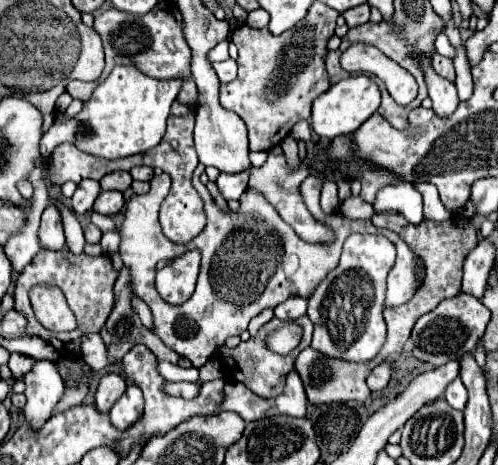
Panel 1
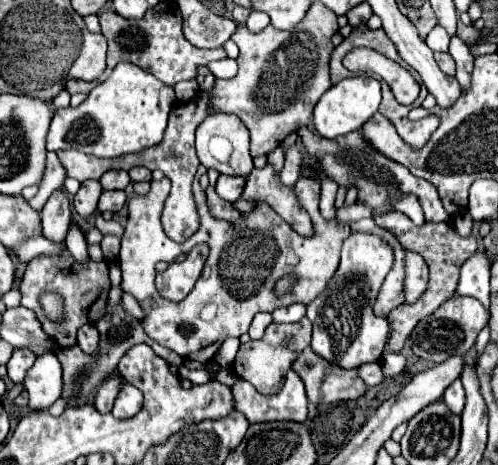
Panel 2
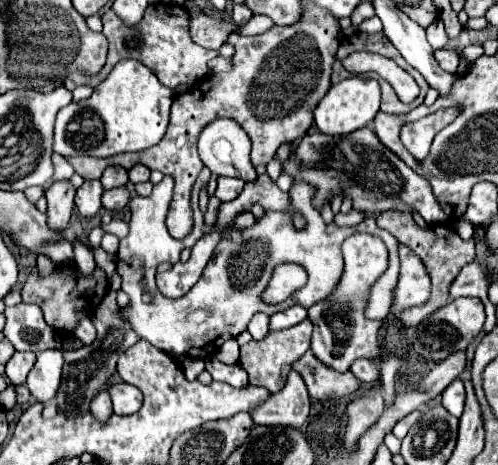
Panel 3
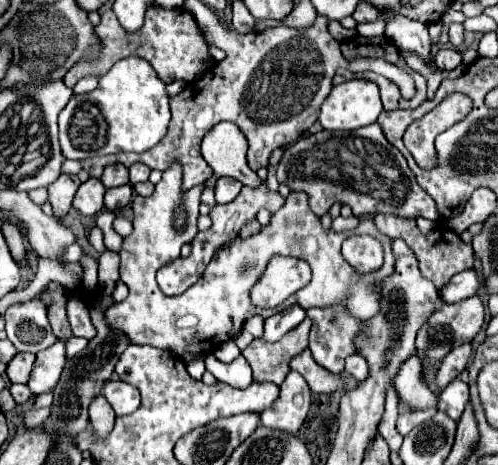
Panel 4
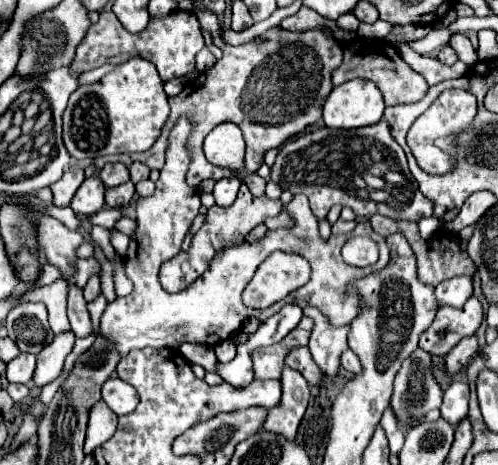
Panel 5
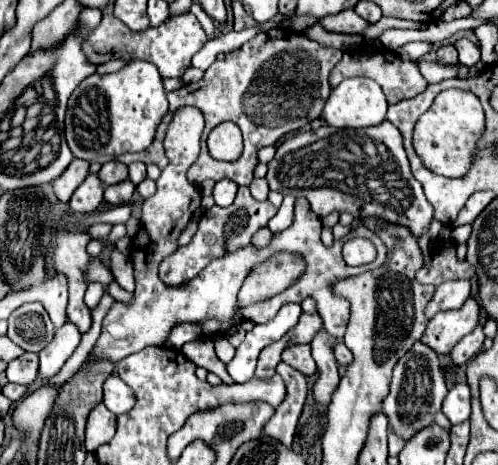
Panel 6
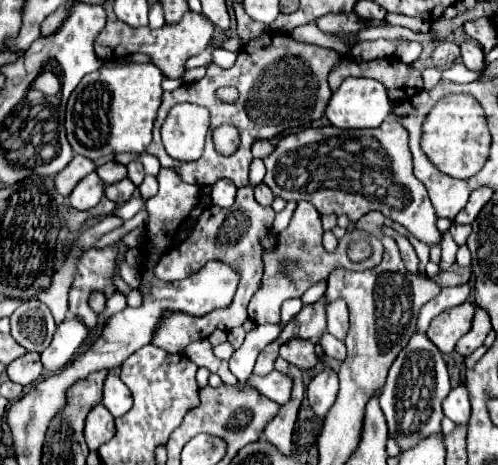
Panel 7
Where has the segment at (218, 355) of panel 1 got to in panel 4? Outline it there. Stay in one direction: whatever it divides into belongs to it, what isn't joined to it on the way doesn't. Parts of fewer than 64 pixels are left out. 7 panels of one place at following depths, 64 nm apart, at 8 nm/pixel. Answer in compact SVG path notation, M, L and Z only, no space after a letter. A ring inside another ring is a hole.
M306 318L294 328L294 332L284 334L280 342L252 340L242 350L242 356L252 368L254 382L272 382L280 386L290 372L290 360L308 348L308 330L310 320Z

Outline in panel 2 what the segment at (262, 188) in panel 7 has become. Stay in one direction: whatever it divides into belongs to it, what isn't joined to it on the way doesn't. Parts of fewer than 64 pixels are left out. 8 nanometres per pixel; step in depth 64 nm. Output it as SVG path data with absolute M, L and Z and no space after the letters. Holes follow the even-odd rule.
M210 112L198 126L196 130L196 152L200 162L206 168L214 168L220 174L228 176L248 176L254 168L252 156L248 150L250 138L248 138L248 128L242 124L238 116L224 114L224 112Z

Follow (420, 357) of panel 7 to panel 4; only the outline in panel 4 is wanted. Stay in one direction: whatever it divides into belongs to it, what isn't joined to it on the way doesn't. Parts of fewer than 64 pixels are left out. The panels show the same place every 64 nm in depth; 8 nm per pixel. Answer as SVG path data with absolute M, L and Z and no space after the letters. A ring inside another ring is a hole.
M464 270L460 274L456 274L442 290L440 298L444 302L460 302L464 298L470 298L470 296L476 296L476 292L480 290L482 286L482 280L478 276L476 270ZM420 356L408 358L400 372L394 378L400 402L406 404L408 408L428 408L436 406L436 392L432 392L424 382L422 382L422 360Z

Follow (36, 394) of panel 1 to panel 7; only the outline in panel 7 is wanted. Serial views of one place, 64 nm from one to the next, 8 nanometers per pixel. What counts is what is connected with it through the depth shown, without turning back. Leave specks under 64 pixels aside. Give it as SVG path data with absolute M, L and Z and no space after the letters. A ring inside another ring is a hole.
M76 318L64 320L58 326L50 346L40 354L44 370L50 374L62 370L72 360L74 352L84 344L86 338L88 338L88 328L80 320Z

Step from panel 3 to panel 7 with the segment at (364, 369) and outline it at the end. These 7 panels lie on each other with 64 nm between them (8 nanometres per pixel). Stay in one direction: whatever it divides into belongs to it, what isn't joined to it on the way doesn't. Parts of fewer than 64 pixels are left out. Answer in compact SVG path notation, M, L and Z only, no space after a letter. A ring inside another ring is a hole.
M322 334L320 344L322 344L326 356L330 356L330 358L334 358L334 360L340 360L340 362L346 358L346 346L344 346L344 342L336 340L334 336L330 336L330 334Z

